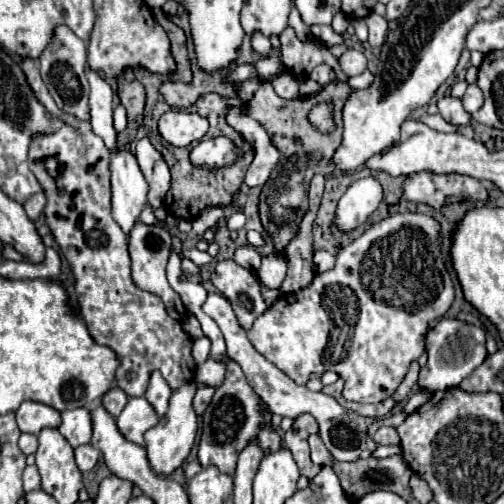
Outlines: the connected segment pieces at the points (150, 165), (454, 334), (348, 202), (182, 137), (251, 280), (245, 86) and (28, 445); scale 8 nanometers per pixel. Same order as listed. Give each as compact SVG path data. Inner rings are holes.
M144 137L136 143L136 159L146 183L150 185L148 203L152 207L164 207L164 197L170 189L170 169L164 157L152 147L148 137Z
M442 317L426 335L428 363L420 369L418 385L430 391L458 387L464 377L468 377L484 359L486 359L486 335L480 327L466 321Z
M374 177L356 179L342 199L338 201L336 225L342 231L354 231L360 227L380 205L382 201L382 185Z
M167 112L159 119L158 130L170 145L188 147L206 135L208 121L196 113Z
M232 259L216 263L216 269L212 273L212 283L230 301L238 317L238 323L244 329L250 329L254 319L268 309L260 295L254 271L240 267Z
M252 79L252 81L244 81L242 85L240 85L240 89L238 89L238 97L242 99L242 101L248 101L252 95L254 95L254 91L260 87L260 81L256 81L256 79Z
M24 433L24 435L20 437L20 449L22 449L22 453L26 453L26 455L36 453L36 449L38 449L38 437Z

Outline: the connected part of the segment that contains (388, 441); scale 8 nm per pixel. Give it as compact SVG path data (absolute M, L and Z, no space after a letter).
M380 427L380 429L372 435L372 439L376 439L378 445L398 445L398 443L400 443L398 433L396 433L394 427Z

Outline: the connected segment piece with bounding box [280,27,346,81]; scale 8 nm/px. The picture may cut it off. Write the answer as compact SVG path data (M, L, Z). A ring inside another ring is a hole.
M286 27L284 33L280 35L282 41L282 61L288 67L288 71L298 77L304 79L310 75L310 71L320 65L326 63L336 71L338 81L344 81L346 75L342 73L338 59L326 49L324 43L320 43L318 39L308 39L308 41L300 41L296 35L296 31L292 27Z

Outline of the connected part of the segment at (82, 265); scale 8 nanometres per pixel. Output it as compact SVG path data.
M22 57L20 69L24 71L36 99L44 103L48 115L64 123L60 131L32 135L28 149L30 171L46 193L48 203L44 207L44 219L70 265L72 293L78 301L80 315L96 343L108 345L122 361L116 371L118 387L130 397L140 397L144 395L154 369L160 369L172 389L192 381L196 365L190 353L190 335L184 333L182 325L166 313L158 295L136 287L130 277L128 237L120 231L120 225L110 213L108 149L102 139L94 135L88 121L76 119L76 115L68 115L56 107L50 91L40 79L38 59Z

